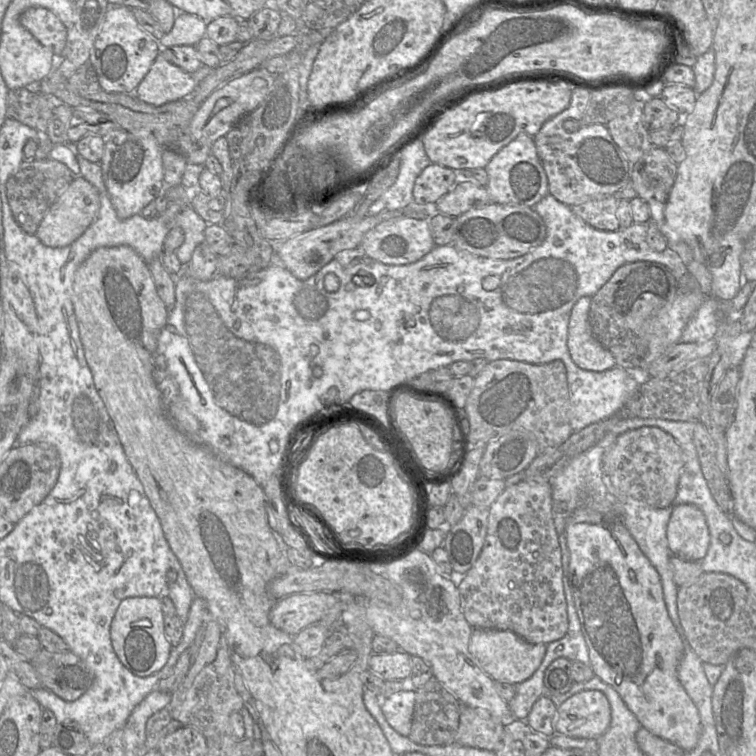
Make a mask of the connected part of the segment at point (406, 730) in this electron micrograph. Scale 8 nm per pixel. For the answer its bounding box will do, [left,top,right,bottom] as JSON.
[381,687,416,736]

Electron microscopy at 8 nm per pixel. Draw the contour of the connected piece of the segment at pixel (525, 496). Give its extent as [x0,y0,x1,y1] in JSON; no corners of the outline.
[457,480,568,645]

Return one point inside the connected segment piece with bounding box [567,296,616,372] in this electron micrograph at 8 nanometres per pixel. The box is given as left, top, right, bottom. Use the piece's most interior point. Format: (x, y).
(586, 351)

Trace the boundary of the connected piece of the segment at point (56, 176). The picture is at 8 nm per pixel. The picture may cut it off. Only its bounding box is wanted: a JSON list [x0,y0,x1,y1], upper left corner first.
[6,158,75,235]

